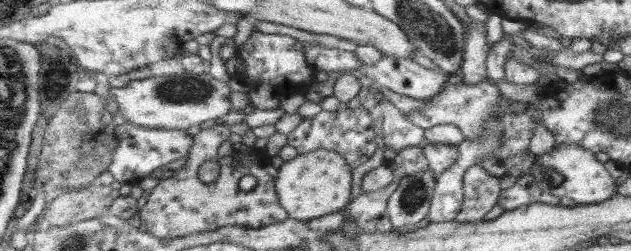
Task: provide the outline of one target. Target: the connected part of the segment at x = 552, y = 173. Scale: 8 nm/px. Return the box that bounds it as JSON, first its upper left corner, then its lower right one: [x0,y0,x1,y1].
[526,144,615,204]

